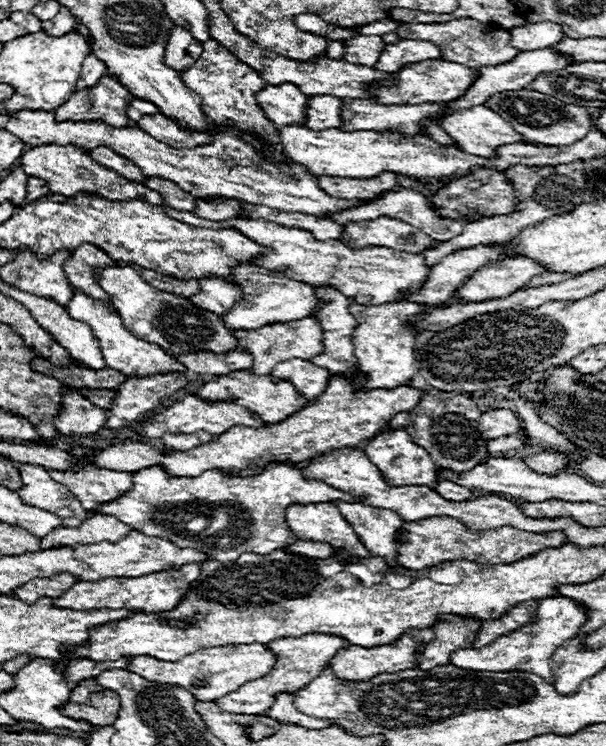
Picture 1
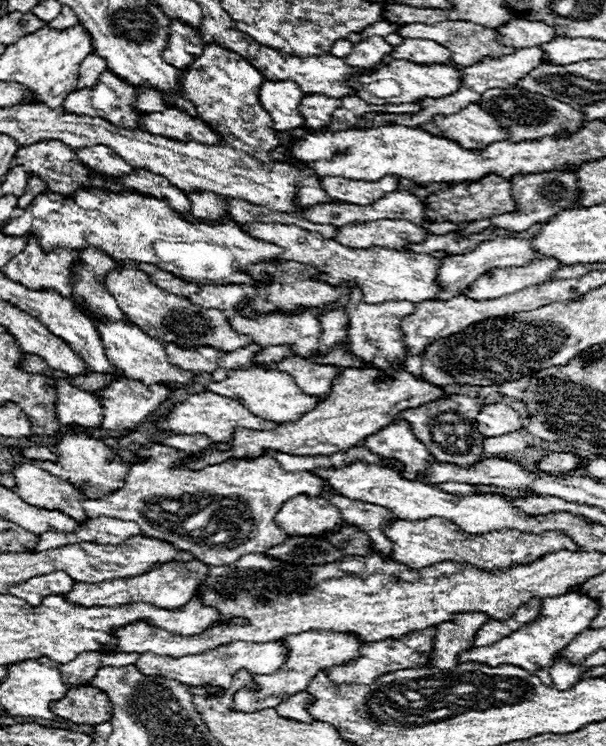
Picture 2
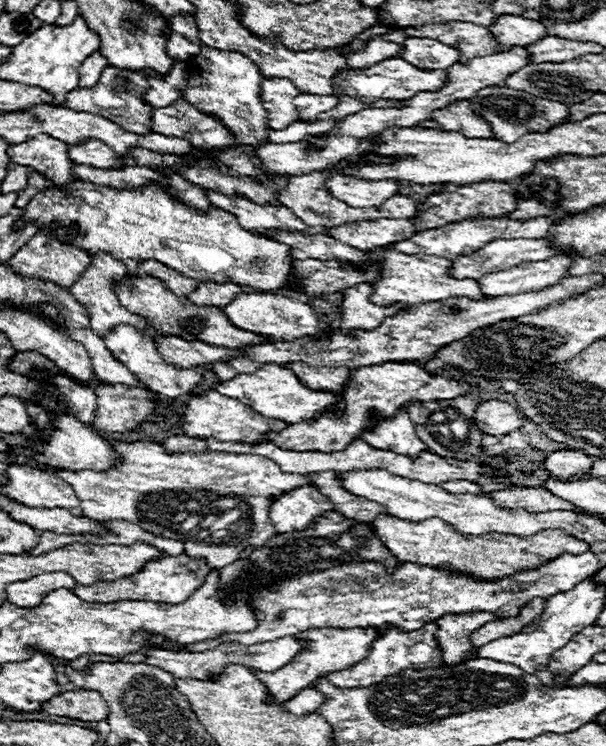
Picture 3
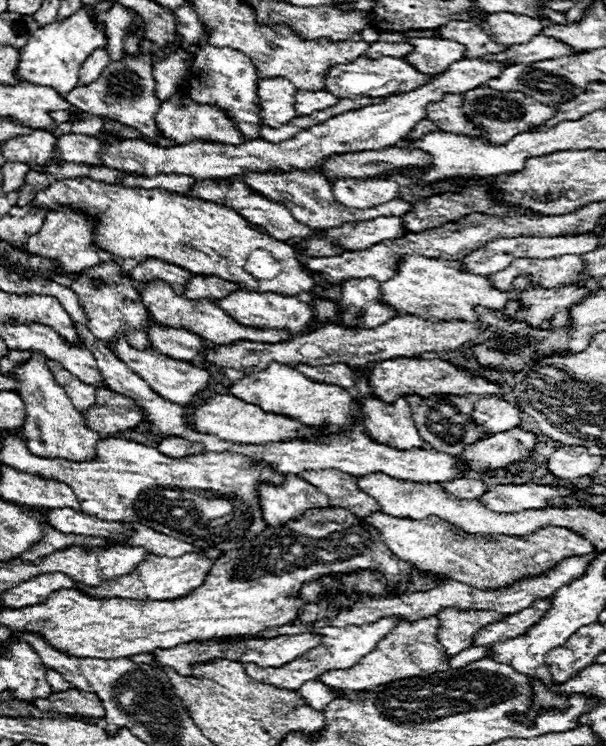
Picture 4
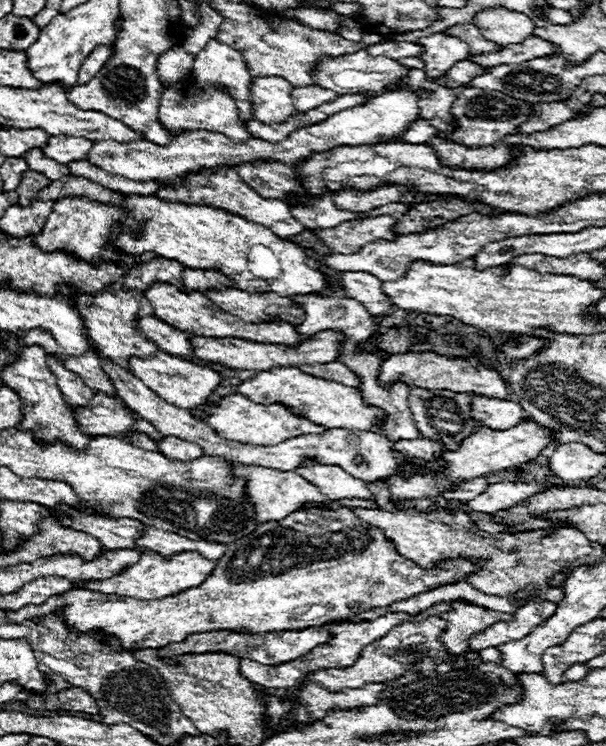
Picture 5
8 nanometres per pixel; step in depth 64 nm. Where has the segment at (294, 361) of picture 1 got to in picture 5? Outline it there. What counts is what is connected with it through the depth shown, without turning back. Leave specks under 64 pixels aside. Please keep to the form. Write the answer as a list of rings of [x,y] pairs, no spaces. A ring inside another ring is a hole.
[[[330,362],[330,366],[300,366],[302,372],[316,376],[316,378],[326,378],[326,380],[334,380],[346,386],[358,386],[358,378],[354,376],[354,372],[344,366],[342,362]]]

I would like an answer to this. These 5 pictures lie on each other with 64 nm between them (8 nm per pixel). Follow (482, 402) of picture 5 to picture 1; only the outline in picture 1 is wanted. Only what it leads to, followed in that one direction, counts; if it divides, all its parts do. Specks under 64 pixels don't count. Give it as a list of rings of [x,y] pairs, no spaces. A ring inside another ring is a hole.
[[[488,410],[480,416],[478,430],[482,432],[482,438],[496,440],[516,434],[520,430],[520,420],[512,410]]]

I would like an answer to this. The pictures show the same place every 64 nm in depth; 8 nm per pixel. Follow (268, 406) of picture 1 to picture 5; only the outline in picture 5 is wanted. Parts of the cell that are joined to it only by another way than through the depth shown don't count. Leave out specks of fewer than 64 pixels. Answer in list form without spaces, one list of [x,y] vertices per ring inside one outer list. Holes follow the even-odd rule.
[[[274,366],[262,374],[254,374],[252,378],[244,380],[238,386],[238,394],[246,396],[248,400],[256,404],[282,404],[290,408],[294,414],[300,414],[308,418],[310,422],[324,426],[324,428],[358,428],[358,430],[370,430],[374,424],[382,422],[384,414],[378,408],[366,406],[360,398],[358,388],[350,388],[338,382],[326,382],[322,378],[314,378],[310,374],[300,372],[298,368],[290,366]]]

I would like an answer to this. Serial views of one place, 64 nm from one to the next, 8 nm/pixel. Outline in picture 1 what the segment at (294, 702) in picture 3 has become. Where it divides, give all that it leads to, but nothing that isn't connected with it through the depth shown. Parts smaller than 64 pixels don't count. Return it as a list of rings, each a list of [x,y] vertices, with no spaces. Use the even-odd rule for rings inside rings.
[[[276,694],[272,708],[262,712],[262,716],[274,718],[280,724],[296,724],[296,726],[304,726],[310,730],[320,730],[322,728],[320,718],[312,718],[312,716],[302,714],[298,708],[294,708],[292,700],[294,698],[290,694]]]

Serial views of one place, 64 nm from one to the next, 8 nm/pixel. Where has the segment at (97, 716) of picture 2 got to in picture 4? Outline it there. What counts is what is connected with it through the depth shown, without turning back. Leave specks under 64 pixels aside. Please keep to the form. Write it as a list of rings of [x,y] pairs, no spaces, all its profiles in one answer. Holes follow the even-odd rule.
[[[76,688],[66,692],[54,692],[50,698],[34,700],[34,706],[42,712],[72,714],[84,718],[104,718],[104,706],[94,692],[80,692]]]

